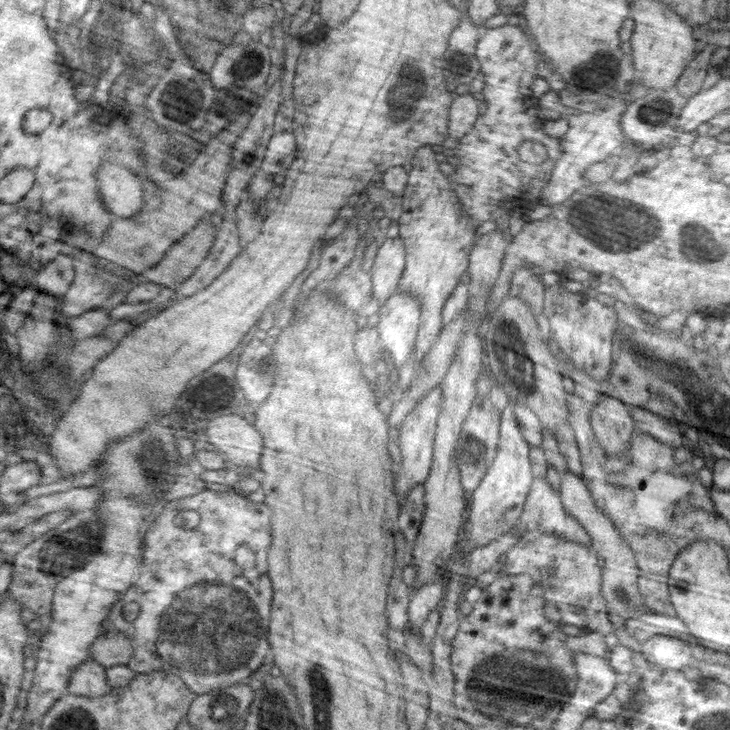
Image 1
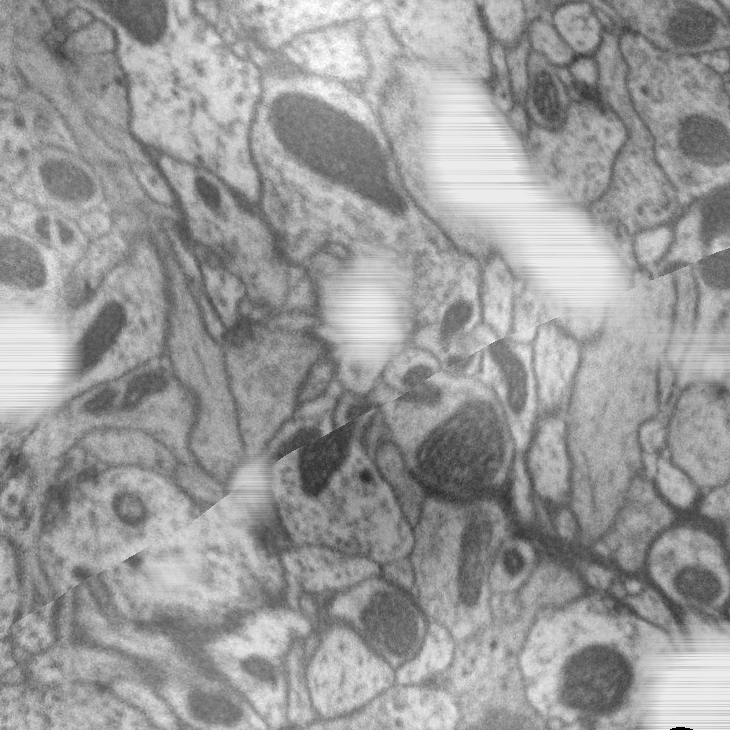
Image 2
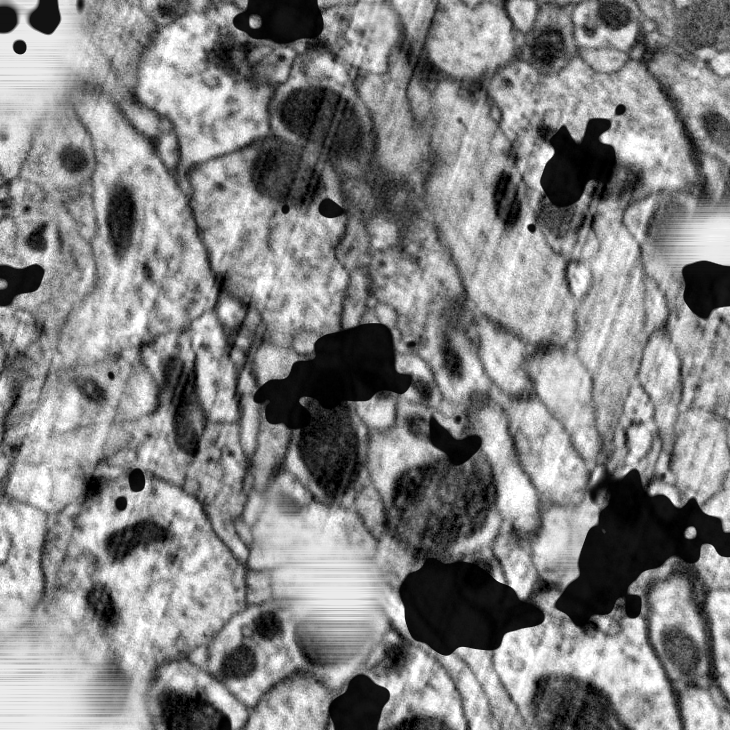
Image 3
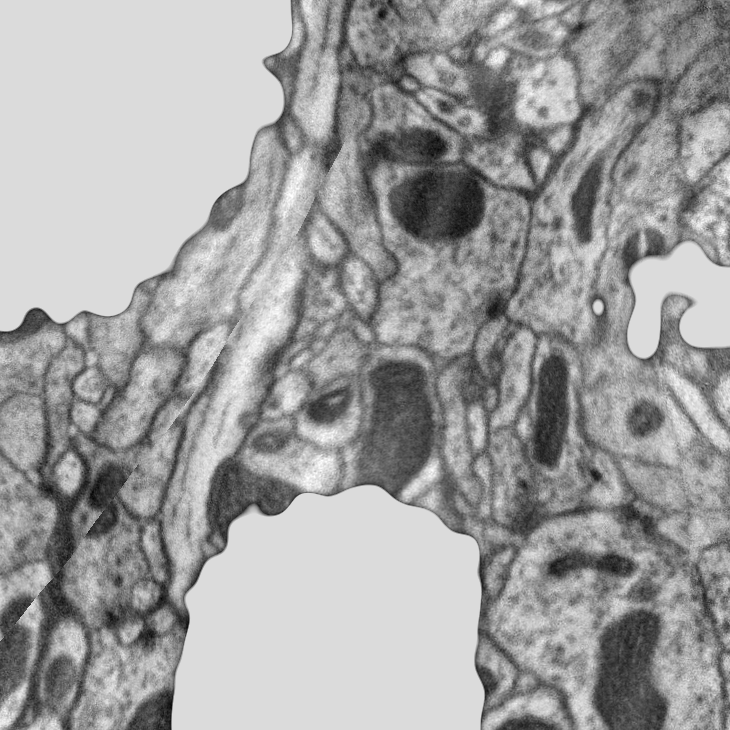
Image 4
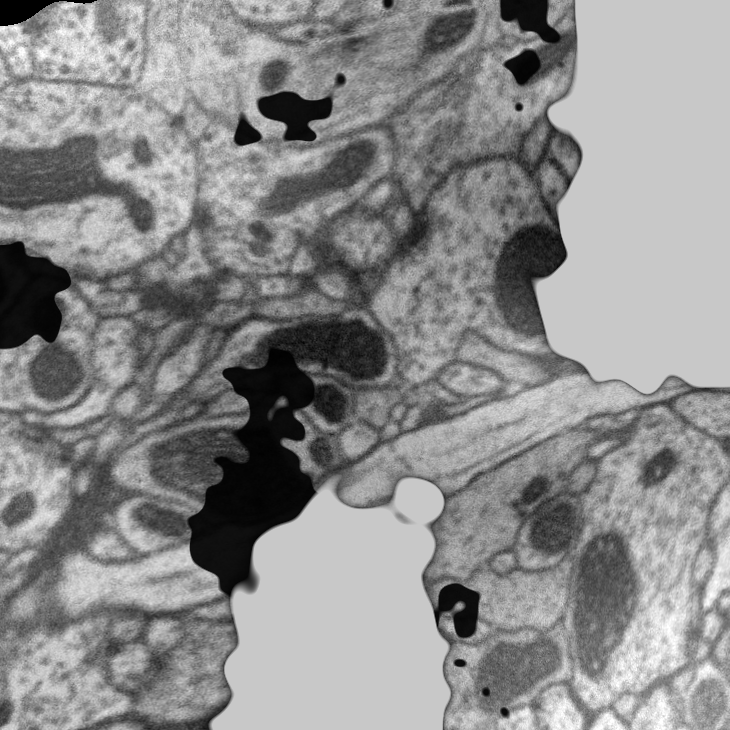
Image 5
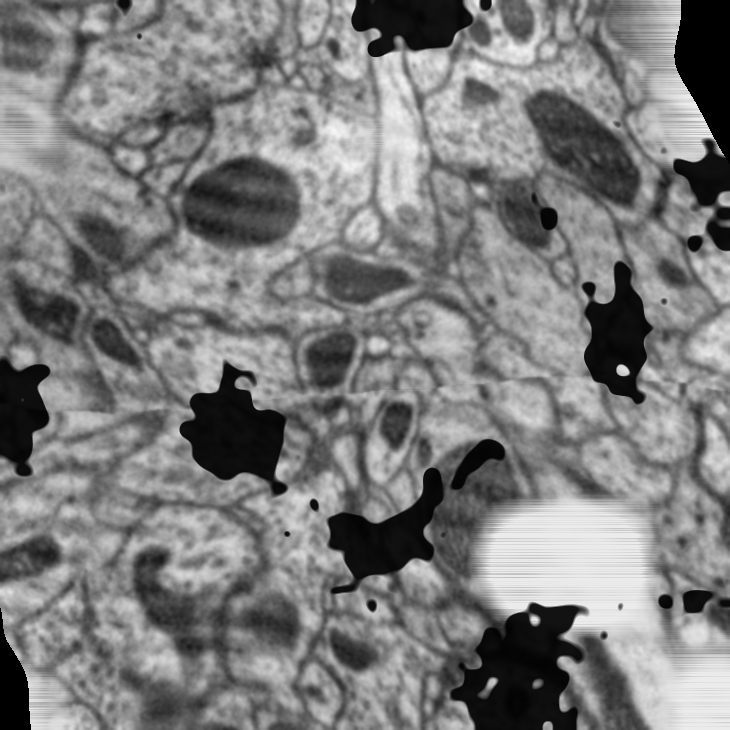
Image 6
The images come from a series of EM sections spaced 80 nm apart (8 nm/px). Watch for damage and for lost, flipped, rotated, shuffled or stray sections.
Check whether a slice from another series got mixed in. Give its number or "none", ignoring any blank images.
1

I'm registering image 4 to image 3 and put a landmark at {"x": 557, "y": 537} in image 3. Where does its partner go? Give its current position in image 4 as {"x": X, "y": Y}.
{"x": 158, "y": 542}

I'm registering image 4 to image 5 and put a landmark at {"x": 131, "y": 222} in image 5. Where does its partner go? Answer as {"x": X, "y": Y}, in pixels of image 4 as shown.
{"x": 554, "y": 587}

